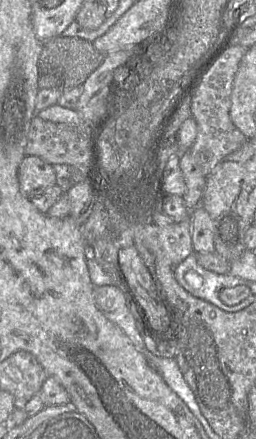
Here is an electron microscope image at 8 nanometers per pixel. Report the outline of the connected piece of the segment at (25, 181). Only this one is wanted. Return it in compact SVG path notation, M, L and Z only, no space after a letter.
M24 156L17 176L20 189L28 198L42 194L57 182L53 165L38 156Z

